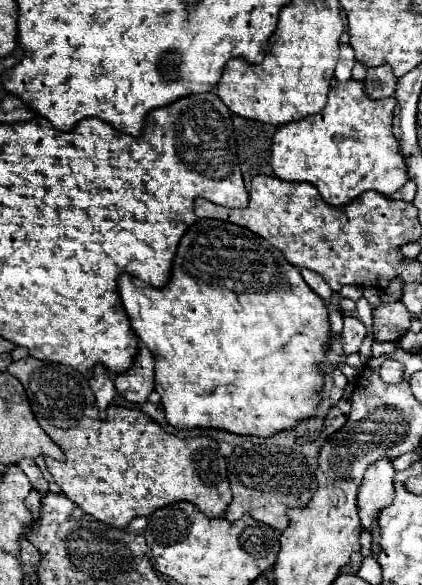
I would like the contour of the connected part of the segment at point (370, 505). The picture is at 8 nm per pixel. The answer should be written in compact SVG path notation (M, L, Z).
M376 460L366 468L358 492L358 512L362 526L370 532L372 518L394 500L394 468L392 460Z

